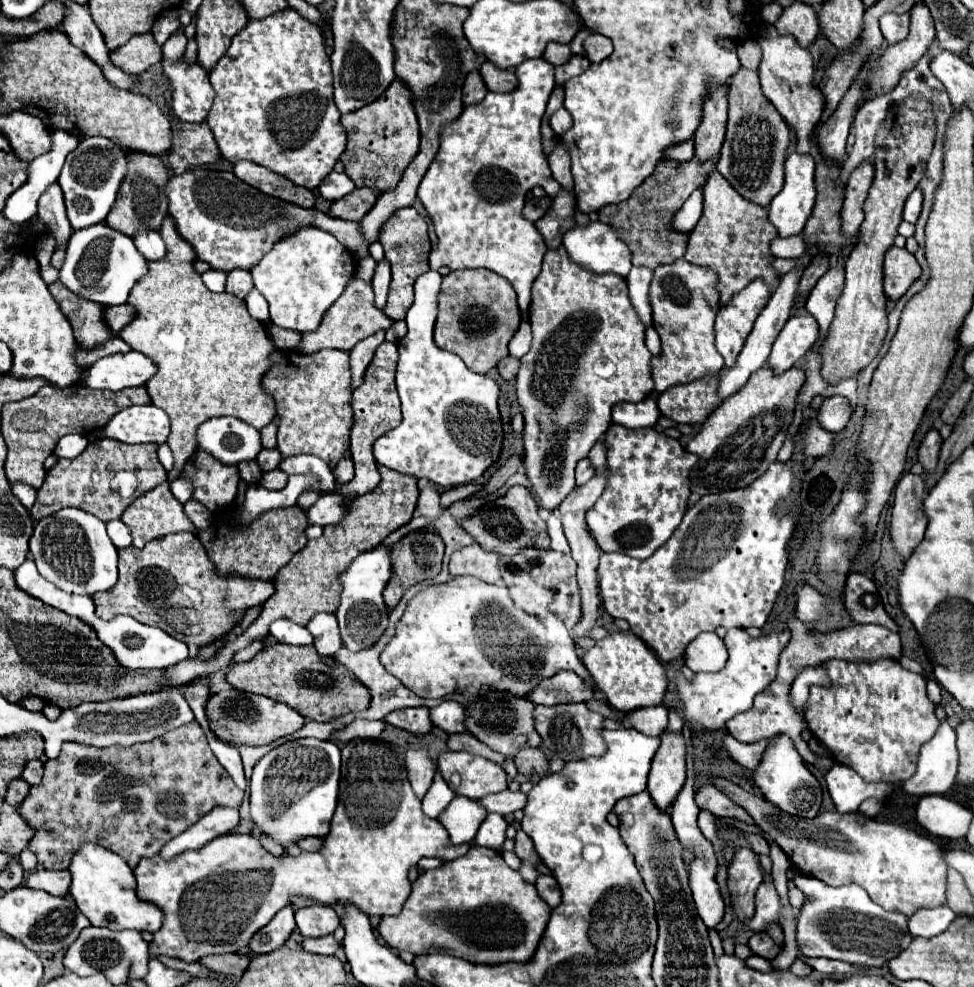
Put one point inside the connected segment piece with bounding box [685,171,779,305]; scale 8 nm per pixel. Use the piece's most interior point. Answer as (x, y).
(732, 236)

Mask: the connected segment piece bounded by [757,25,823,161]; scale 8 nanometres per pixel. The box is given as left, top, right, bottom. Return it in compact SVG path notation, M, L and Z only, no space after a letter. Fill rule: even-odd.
M763 25L757 33L757 43L761 45L763 57L759 63L759 79L763 95L775 105L783 119L797 131L797 151L811 153L819 161L819 151L815 151L813 131L821 119L823 99L819 99L819 89L813 87L813 59L807 49L803 49L793 35L779 35L775 25Z

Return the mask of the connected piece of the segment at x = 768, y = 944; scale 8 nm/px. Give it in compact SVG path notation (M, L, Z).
M755 933L751 939L749 939L749 947L755 955L759 957L765 957L765 959L773 959L781 949L769 939L767 933Z

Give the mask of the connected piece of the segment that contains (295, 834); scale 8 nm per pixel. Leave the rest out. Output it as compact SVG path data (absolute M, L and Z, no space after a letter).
M291 739L263 755L251 775L251 817L281 847L303 837L325 837L337 807L341 751L331 741Z

